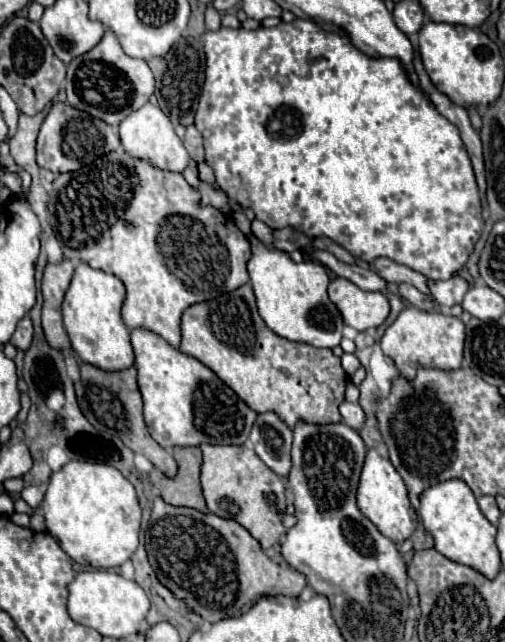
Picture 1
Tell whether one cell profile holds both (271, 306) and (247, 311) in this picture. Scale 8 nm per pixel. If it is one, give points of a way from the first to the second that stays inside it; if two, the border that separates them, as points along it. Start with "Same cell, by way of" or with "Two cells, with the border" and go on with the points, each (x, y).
Two cells, with the border (250, 283), (256, 296), (259, 314), (265, 321), (265, 324), (275, 334), (287, 340), (292, 340), (294, 343), (309, 344), (309, 346)

